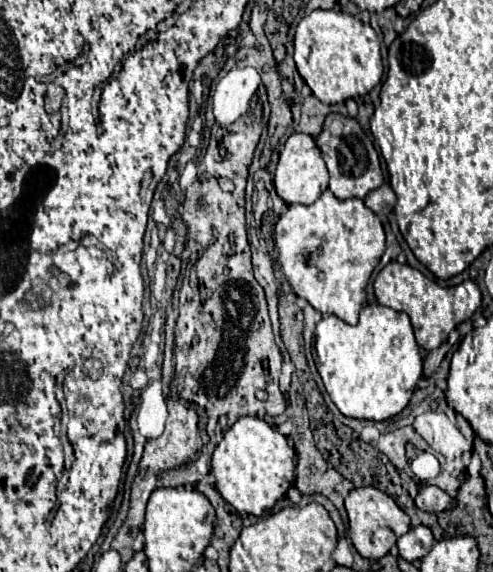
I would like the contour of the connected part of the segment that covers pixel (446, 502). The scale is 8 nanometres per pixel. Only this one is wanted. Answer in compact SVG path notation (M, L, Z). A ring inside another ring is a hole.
M420 487L418 495L416 495L416 507L422 511L430 511L430 513L440 513L446 509L454 509L456 499L452 499L446 491L442 491L440 487Z

